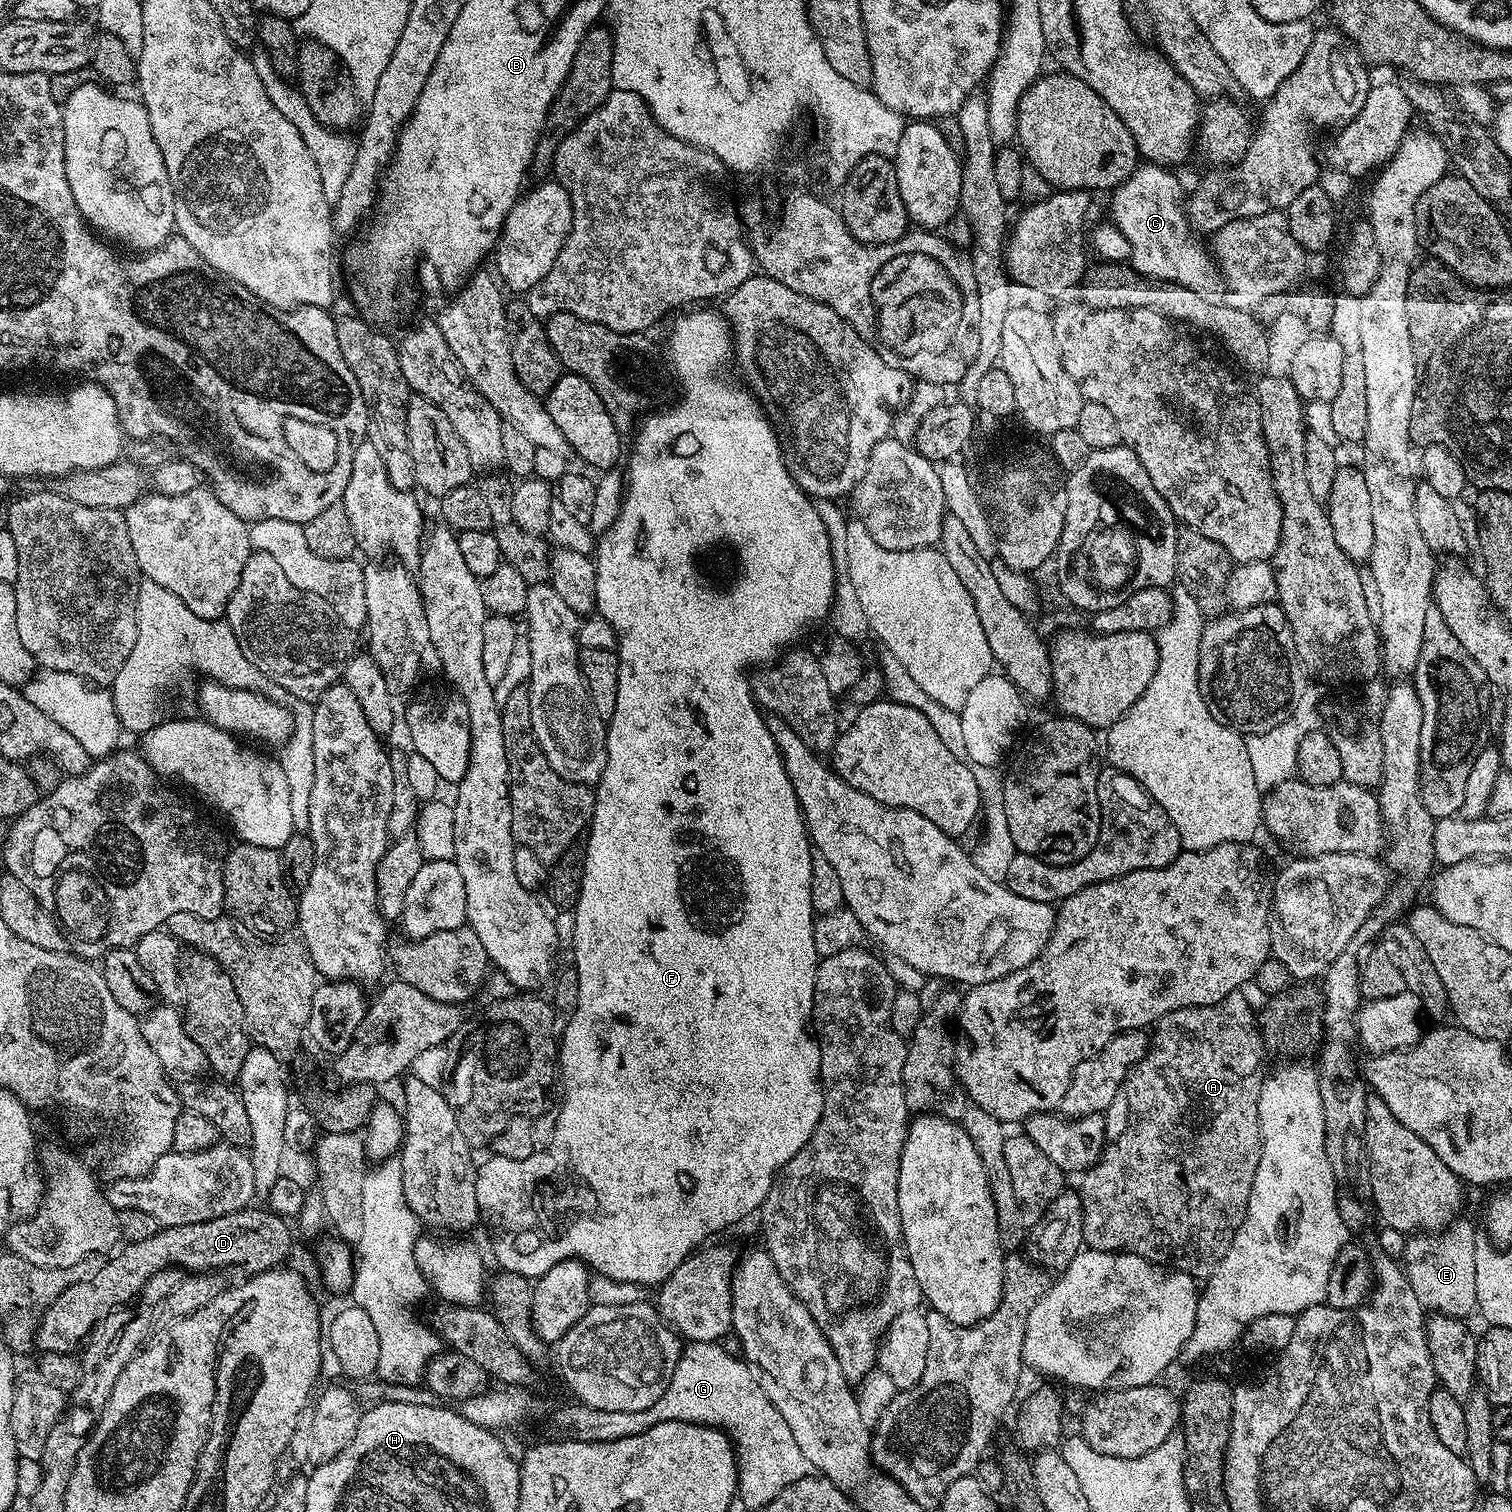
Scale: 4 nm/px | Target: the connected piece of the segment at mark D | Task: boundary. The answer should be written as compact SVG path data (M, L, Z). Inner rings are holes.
M249 1206L234 1214L222 1214L222 1218L210 1218L206 1222L169 1228L162 1226L142 1242L125 1243L124 1249L121 1247L115 1253L117 1256L106 1261L93 1276L85 1280L73 1279L62 1294L54 1298L40 1319L35 1347L40 1348L41 1353L75 1353L115 1308L131 1305L150 1278L176 1270L172 1268L185 1268L184 1272L188 1274L245 1268L245 1273L255 1274L281 1267L292 1252L289 1221L268 1211L267 1207L256 1207Z

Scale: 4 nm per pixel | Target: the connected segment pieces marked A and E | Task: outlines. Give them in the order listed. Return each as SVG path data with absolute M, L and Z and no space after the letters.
M1243 991L1231 992L1222 1002L1197 1008L1183 1008L1167 1012L1156 1021L1150 1032L1148 1053L1137 1062L1136 1067L1128 1073L1126 1095L1130 1106L1130 1122L1126 1126L1126 1134L1105 1147L1098 1163L1092 1165L1079 1177L1078 1193L1081 1198L1082 1230L1084 1244L1099 1252L1129 1252L1141 1256L1151 1262L1167 1266L1177 1272L1184 1272L1197 1282L1203 1282L1207 1276L1217 1275L1224 1255L1230 1250L1232 1239L1242 1226L1244 1215L1250 1202L1250 1190L1254 1186L1254 1174L1258 1170L1258 1162L1262 1154L1264 1139L1260 1133L1258 1118L1258 1098L1260 1097L1260 1030L1256 1027L1256 1012L1248 1005Z
M1453 1219L1443 1230L1412 1234L1405 1239L1402 1267L1410 1286L1414 1286L1414 1294L1418 1294L1418 1302L1429 1313L1468 1318L1476 1308L1474 1250L1478 1233L1475 1226L1464 1219Z

